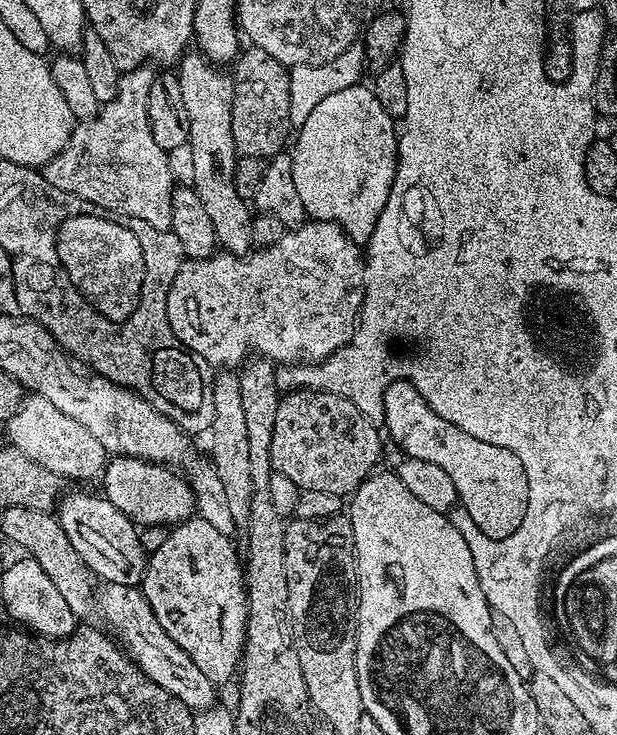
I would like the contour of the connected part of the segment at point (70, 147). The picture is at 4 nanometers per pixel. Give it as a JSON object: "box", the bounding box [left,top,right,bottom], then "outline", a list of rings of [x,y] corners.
{"box":[42,67,174,229],"outline":[[[151,67],[123,73],[118,94],[90,120],[73,127],[68,145],[45,164],[42,174],[50,186],[66,190],[86,202],[94,202],[107,212],[138,218],[146,226],[171,229],[170,202],[174,181],[170,174],[168,153],[154,142],[148,107],[150,86],[157,73]]]}

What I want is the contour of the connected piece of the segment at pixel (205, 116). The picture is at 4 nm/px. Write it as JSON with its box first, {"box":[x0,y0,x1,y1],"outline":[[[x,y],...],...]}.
{"box":[176,50,254,256],"outline":[[[189,50],[180,57],[178,61],[178,71],[176,77],[178,78],[178,86],[182,89],[182,103],[186,105],[186,122],[188,123],[188,145],[192,151],[193,165],[194,165],[194,182],[190,187],[198,194],[198,198],[202,198],[202,206],[206,206],[206,211],[210,218],[210,222],[214,222],[214,234],[216,235],[216,243],[225,252],[233,252],[236,256],[247,256],[249,252],[253,251],[254,245],[250,238],[250,226],[252,225],[252,217],[254,215],[253,209],[250,207],[249,201],[245,197],[238,194],[236,189],[236,161],[238,153],[234,146],[234,130],[232,129],[232,78],[227,71],[223,72],[223,67],[217,66],[213,61],[209,60],[203,52],[199,50]]]}

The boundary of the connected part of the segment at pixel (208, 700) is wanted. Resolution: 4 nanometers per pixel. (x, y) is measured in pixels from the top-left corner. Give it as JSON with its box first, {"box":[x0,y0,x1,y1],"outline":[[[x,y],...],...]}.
{"box":[94,583,217,710],"outline":[[[101,583],[94,592],[94,604],[104,615],[104,620],[113,628],[115,639],[126,649],[134,663],[147,674],[162,690],[174,694],[186,706],[193,710],[211,708],[217,703],[217,685],[212,683],[194,661],[190,654],[162,630],[158,618],[154,618],[154,610],[150,610],[150,604],[146,602],[143,591],[139,587],[118,586],[117,584]]]}

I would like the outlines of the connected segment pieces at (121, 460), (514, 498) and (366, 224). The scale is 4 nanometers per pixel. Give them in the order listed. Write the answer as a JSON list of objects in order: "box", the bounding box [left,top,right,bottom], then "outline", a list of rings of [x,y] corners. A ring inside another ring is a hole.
[{"box":[102,456,194,526],"outline":[[[112,456],[104,465],[102,494],[122,514],[132,519],[137,526],[160,524],[175,526],[182,520],[189,519],[194,512],[192,488],[187,479],[180,476],[167,464],[152,464],[148,460],[139,460],[129,456]]]},{"box":[382,380,528,540],"outline":[[[396,380],[384,391],[384,419],[382,424],[386,432],[386,427],[388,427],[388,432],[392,435],[393,442],[400,444],[405,457],[422,458],[422,462],[434,462],[434,466],[442,466],[442,470],[446,470],[446,474],[450,474],[450,478],[454,482],[457,501],[462,505],[465,517],[475,528],[482,530],[482,534],[486,534],[488,539],[505,540],[510,534],[514,534],[514,530],[518,530],[518,526],[522,526],[522,518],[526,518],[526,506],[528,505],[528,483],[526,482],[526,470],[522,466],[522,462],[518,462],[518,454],[516,452],[502,450],[502,446],[490,446],[490,442],[481,442],[478,438],[473,438],[472,435],[466,434],[466,430],[458,430],[458,426],[454,426],[454,422],[446,422],[446,418],[438,418],[438,414],[434,414],[434,410],[426,402],[426,398],[422,398],[422,394],[418,394],[416,387],[408,380]]]},{"box":[290,82,397,245],"outline":[[[362,82],[327,95],[303,117],[302,126],[295,129],[290,155],[304,215],[309,221],[337,224],[355,244],[367,245],[394,186],[397,121]]]}]

